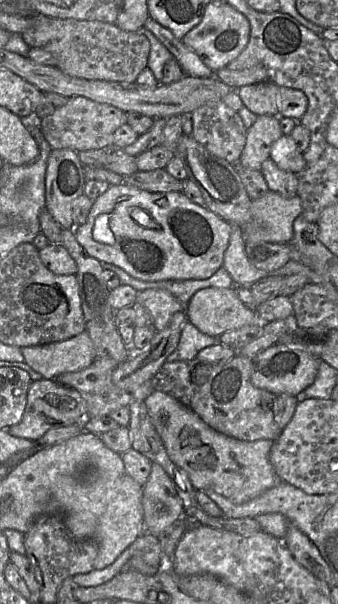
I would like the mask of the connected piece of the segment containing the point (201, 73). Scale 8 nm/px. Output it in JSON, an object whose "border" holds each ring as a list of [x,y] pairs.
{"border":[[[150,16],[146,20],[144,28],[152,31],[168,49],[183,70],[184,75],[209,78],[215,74],[192,49],[183,43],[182,39],[175,37],[170,29],[162,26]]]}

